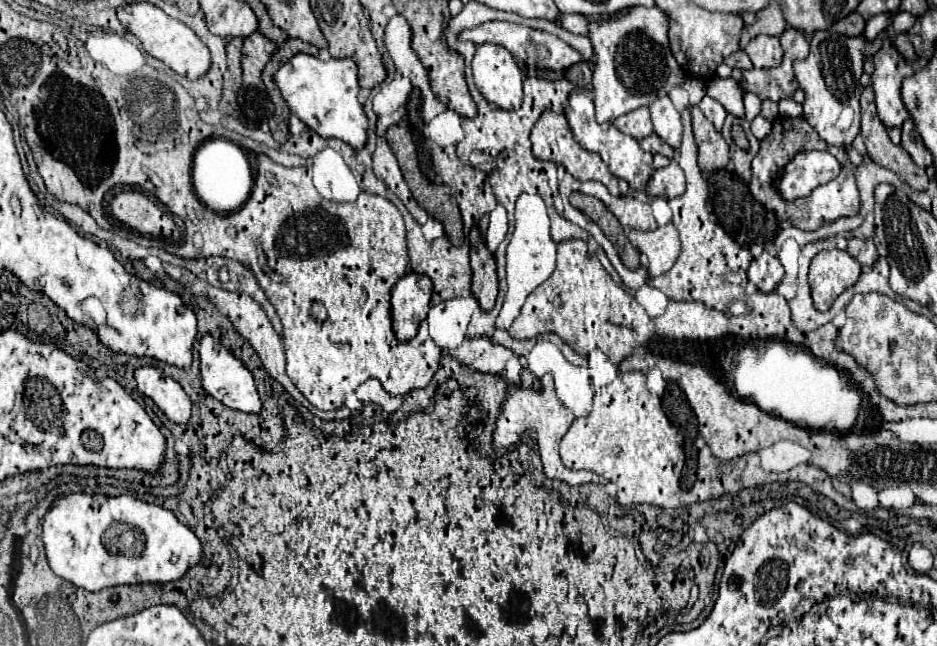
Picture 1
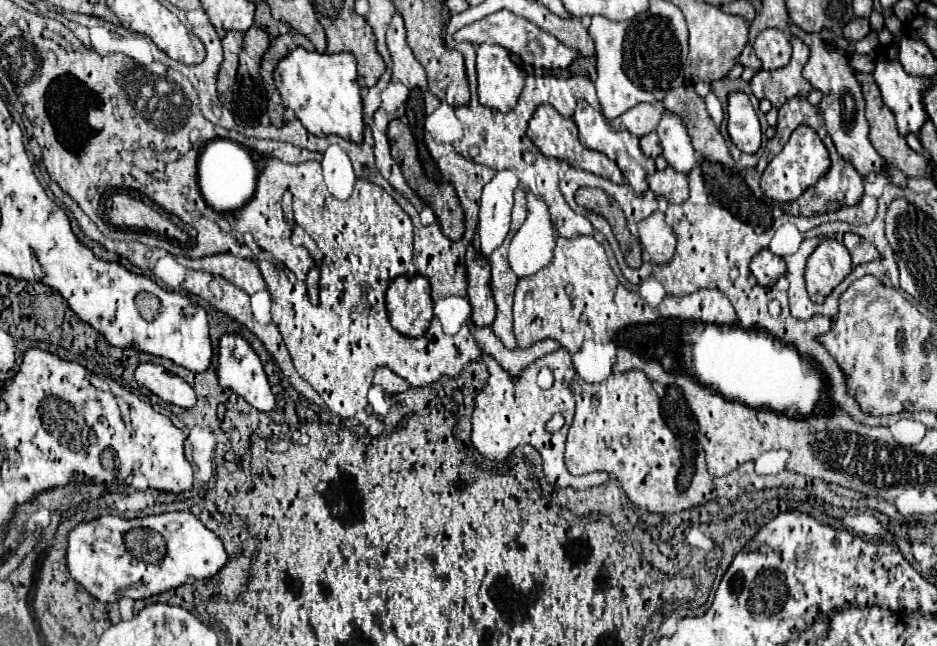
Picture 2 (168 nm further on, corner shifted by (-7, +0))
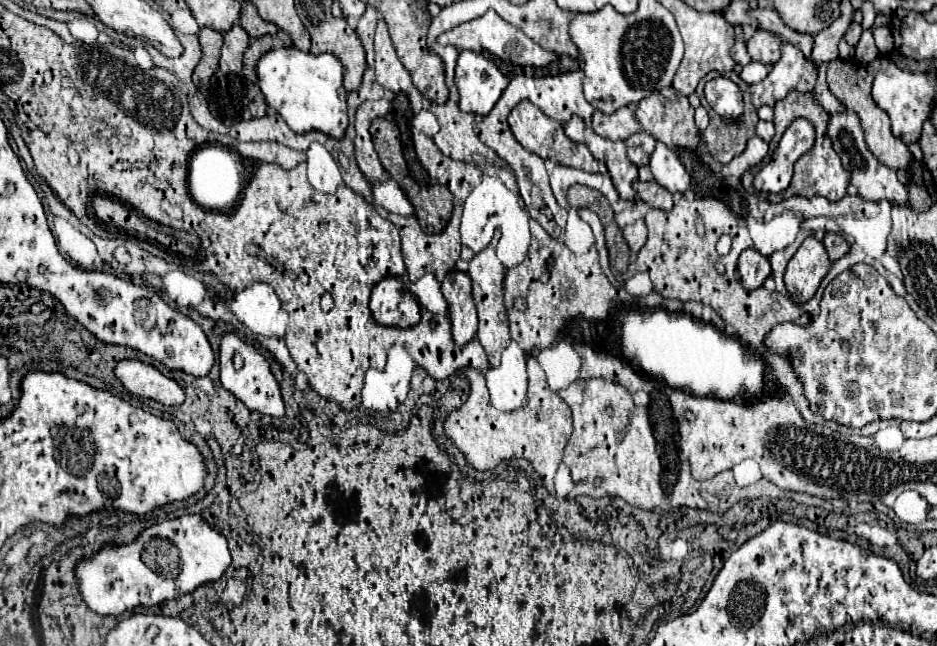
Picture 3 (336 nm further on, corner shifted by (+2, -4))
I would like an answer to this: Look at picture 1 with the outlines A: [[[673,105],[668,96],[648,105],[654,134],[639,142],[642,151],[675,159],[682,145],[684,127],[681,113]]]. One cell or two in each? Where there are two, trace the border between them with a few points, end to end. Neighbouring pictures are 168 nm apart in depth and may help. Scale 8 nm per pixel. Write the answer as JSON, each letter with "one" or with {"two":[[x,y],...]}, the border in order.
{"A":{"two":[[654,134],[657,134],[675,154]]}}

